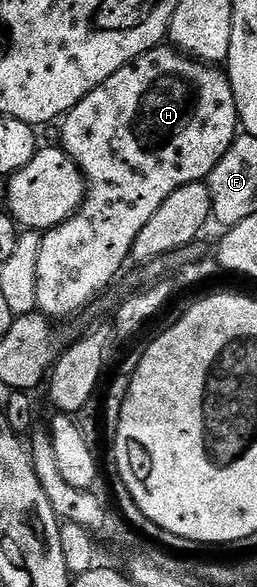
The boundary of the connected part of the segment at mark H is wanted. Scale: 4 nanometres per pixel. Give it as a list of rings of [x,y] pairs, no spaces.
[[[171,46],[152,48],[134,62],[122,66],[122,70],[118,70],[118,74],[106,78],[106,82],[102,82],[102,86],[98,86],[82,102],[78,102],[78,106],[69,110],[68,115],[63,117],[62,123],[59,125],[59,127],[61,126],[61,141],[59,140],[59,143],[80,167],[80,172],[84,175],[86,191],[82,206],[70,219],[41,235],[40,249],[38,250],[37,309],[53,321],[59,322],[63,316],[76,316],[83,308],[90,307],[95,302],[96,295],[99,292],[106,291],[111,286],[112,279],[123,270],[124,263],[126,265],[129,263],[134,238],[138,238],[142,226],[146,226],[146,222],[150,222],[150,218],[154,218],[155,212],[162,207],[162,202],[166,202],[166,198],[170,198],[170,194],[174,194],[174,190],[178,190],[182,186],[207,181],[211,171],[218,166],[218,162],[221,162],[223,155],[231,149],[236,140],[239,122],[238,110],[234,102],[234,90],[230,86],[227,75],[219,67],[193,60],[191,56],[186,56],[183,52],[178,52]]]

